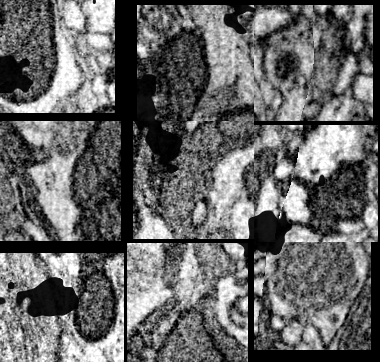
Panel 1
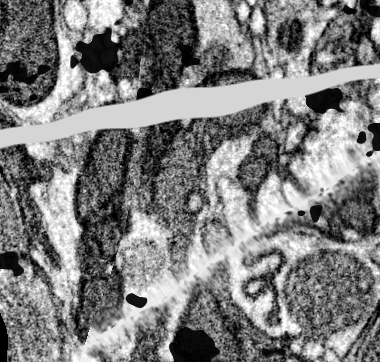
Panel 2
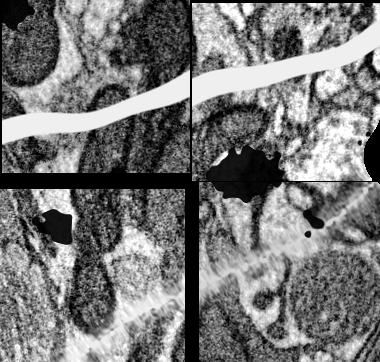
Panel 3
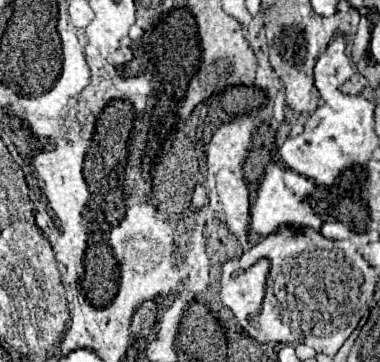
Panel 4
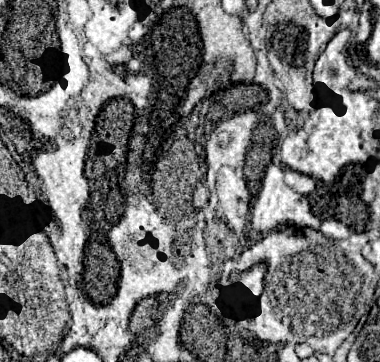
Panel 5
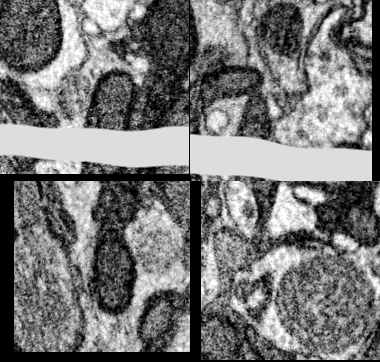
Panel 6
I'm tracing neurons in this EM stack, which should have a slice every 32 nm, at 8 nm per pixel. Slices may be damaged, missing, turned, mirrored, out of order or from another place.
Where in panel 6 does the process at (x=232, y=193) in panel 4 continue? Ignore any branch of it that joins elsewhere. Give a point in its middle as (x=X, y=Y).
(x=244, y=207)

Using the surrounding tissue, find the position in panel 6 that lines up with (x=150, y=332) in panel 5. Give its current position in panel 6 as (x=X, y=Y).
(x=163, y=338)

